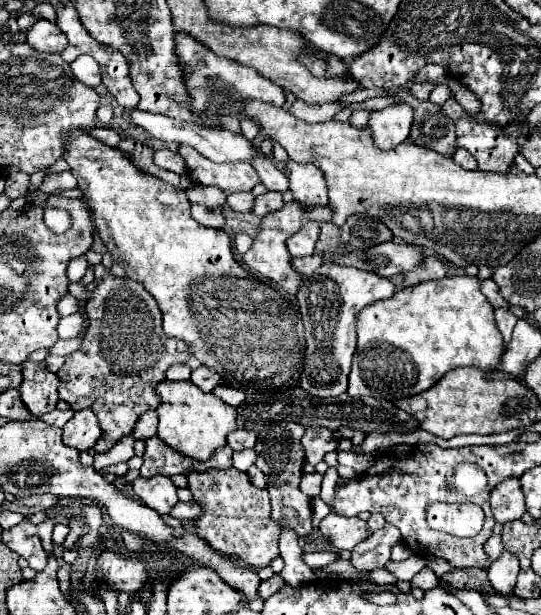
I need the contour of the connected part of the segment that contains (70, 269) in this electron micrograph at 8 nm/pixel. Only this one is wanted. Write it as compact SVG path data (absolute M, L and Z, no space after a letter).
M79 256L79 258L71 260L69 266L67 266L67 278L69 278L69 282L71 282L71 284L79 282L79 280L83 278L83 274L87 272L87 268L89 268L89 264L87 264L85 256Z

